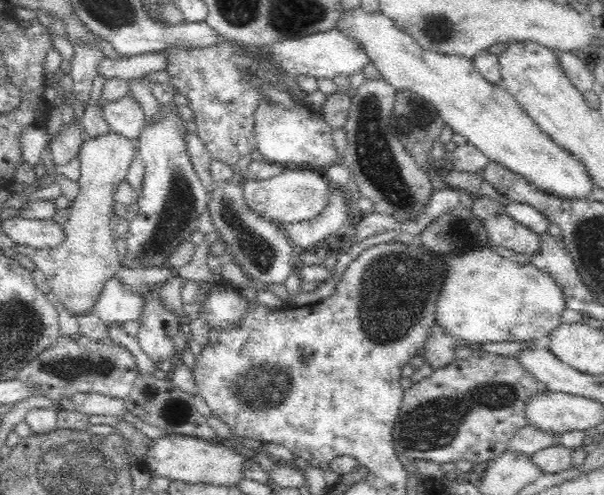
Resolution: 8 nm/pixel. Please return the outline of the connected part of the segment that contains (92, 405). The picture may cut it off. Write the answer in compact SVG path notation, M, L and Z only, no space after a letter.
M74 393L72 403L76 411L90 415L110 415L124 419L127 409L124 400L109 395L100 395L99 393Z

